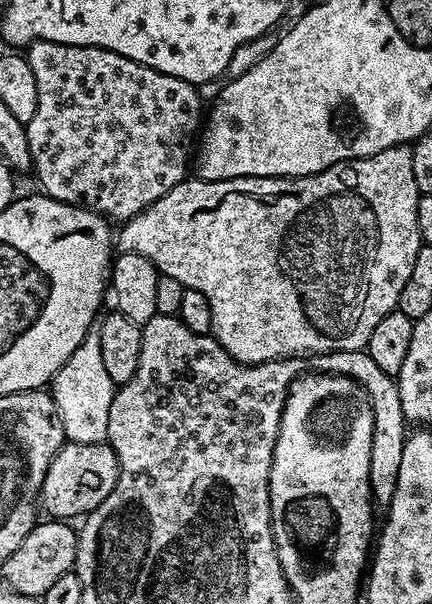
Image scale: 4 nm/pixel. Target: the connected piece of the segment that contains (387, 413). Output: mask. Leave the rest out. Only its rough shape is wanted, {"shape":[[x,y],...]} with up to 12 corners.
{"shape":[[367,349],[331,350],[313,371],[364,387],[374,416],[370,476],[375,501],[391,502],[406,419],[396,378]]}

